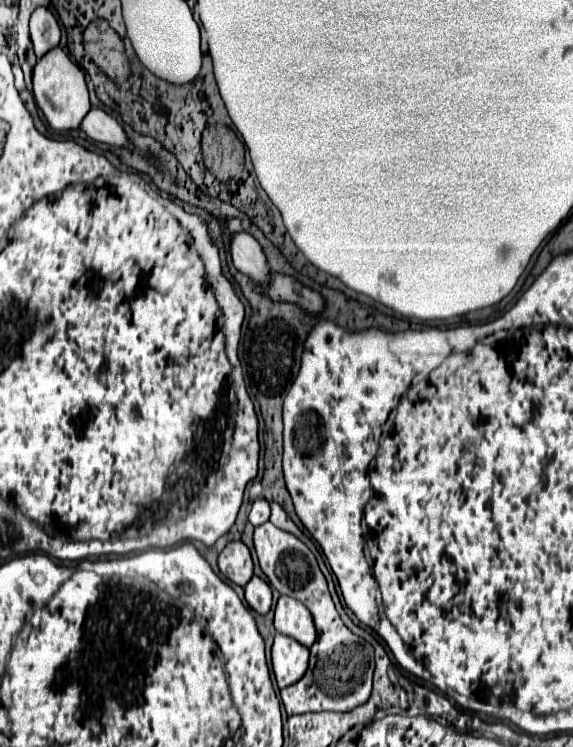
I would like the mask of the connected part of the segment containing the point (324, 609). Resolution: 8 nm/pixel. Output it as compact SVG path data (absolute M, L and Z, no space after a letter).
M270 521L256 527L254 549L260 569L270 579L270 585L282 595L302 601L310 609L318 633L318 639L310 649L310 667L306 675L298 683L280 691L286 713L298 715L308 711L352 711L354 707L364 705L372 691L374 649L368 641L356 637L342 623L314 553L298 537L274 527Z

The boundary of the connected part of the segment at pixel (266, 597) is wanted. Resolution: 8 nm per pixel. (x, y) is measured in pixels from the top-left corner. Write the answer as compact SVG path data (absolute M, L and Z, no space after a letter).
M252 577L250 583L244 587L246 591L246 601L248 605L260 613L260 615L266 615L272 607L272 589L266 581L262 581L260 577Z

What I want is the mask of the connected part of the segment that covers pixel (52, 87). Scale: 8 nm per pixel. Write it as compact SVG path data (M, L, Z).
M60 47L50 49L42 59L38 59L34 67L34 99L50 127L58 131L78 129L82 117L92 107L88 101L88 87L82 69L76 63L72 63L70 57Z

